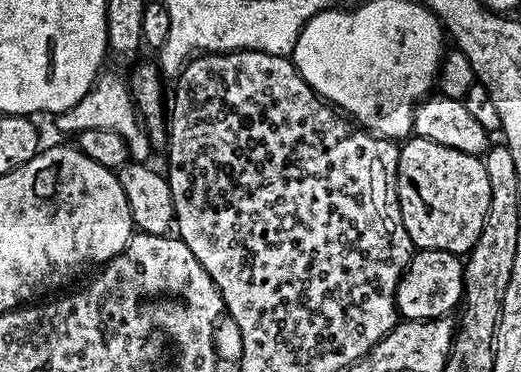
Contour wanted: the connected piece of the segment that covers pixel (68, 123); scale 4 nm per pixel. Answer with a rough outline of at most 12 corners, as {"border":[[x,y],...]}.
{"border":[[99,73],[76,106],[57,113],[60,131],[112,130],[146,162],[150,137],[125,79]]}

